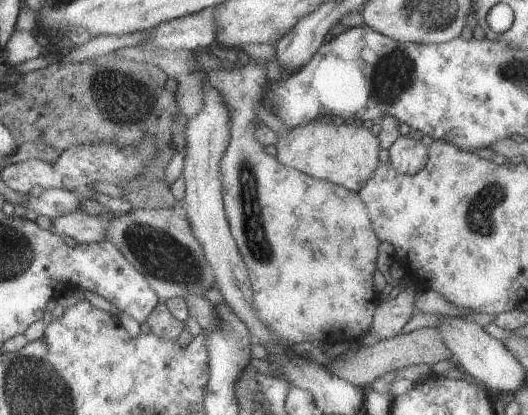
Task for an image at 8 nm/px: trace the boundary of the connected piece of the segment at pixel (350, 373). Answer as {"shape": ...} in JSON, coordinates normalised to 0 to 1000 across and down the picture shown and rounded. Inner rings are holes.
{"shape":[[[795,790],[773,802],[758,802],[746,812],[710,824],[701,836],[680,839],[670,853],[655,858],[657,863],[640,863],[614,877],[625,896],[633,896],[640,911],[663,920],[667,930],[689,935],[705,923],[710,913],[723,908],[729,899],[746,894],[754,896],[769,882],[794,877],[816,880],[831,870],[847,867],[856,860],[856,853],[841,839],[841,824],[830,805],[826,790]]]}

